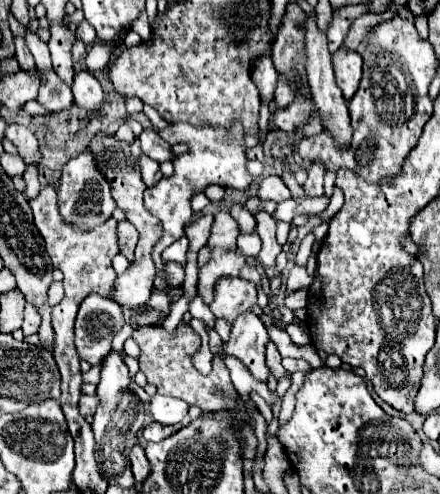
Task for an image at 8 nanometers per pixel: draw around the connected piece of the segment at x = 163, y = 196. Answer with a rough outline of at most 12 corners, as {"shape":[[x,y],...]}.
{"shape":[[168,124],[168,144],[186,142],[174,174],[144,192],[162,222],[162,252],[193,222],[191,200],[210,184],[246,190],[244,130]]}

